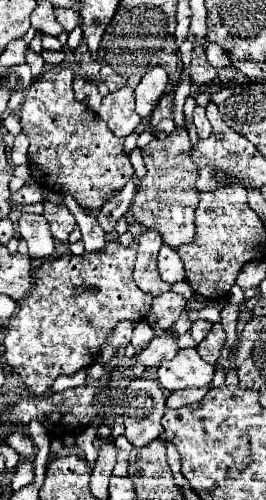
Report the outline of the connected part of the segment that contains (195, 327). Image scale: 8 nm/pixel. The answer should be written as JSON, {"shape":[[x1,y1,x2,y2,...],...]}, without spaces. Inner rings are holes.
{"shape":[[196,320,196,322,192,322,192,328,190,328,188,334,194,338,196,344,200,344,206,338,206,334,210,332,210,328,212,328,212,322,208,322,208,320]]}

